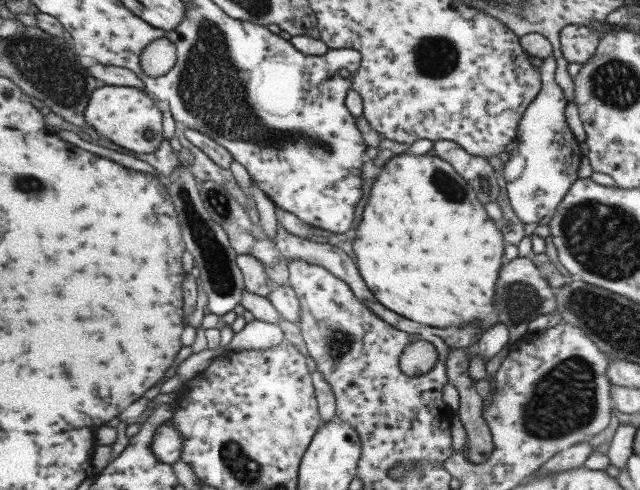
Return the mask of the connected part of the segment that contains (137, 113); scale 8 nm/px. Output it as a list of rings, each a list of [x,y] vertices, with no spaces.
[[[106,85],[94,90],[84,116],[86,116],[86,122],[96,132],[100,132],[108,140],[134,152],[146,154],[154,152],[164,139],[162,136],[163,116],[159,106],[154,106],[148,93],[138,88]]]

